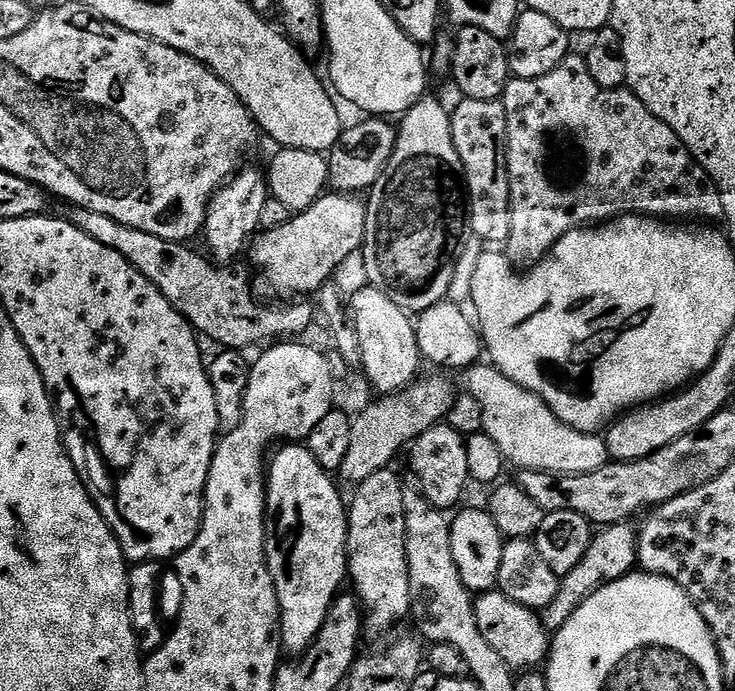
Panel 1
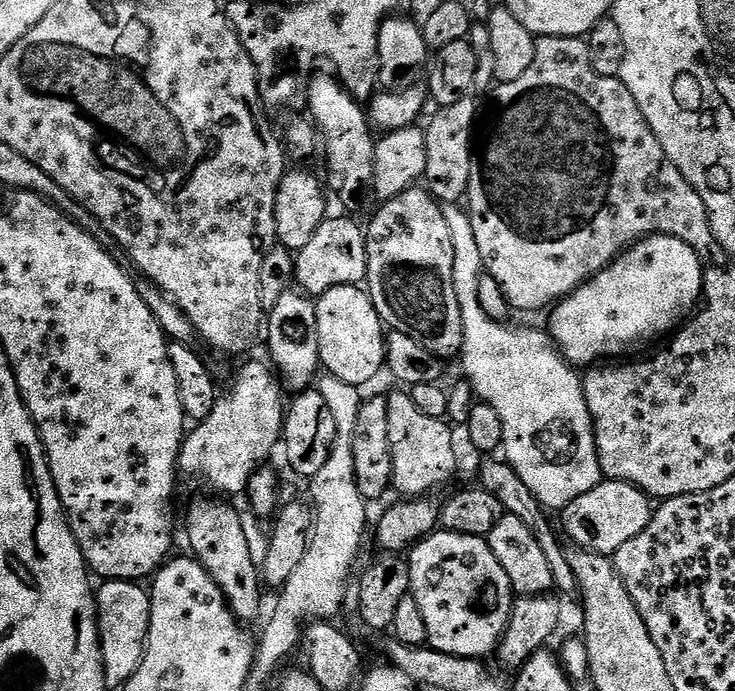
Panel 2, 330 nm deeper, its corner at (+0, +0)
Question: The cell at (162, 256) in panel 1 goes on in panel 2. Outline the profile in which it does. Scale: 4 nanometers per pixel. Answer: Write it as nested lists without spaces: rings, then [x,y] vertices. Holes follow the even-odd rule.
[[[348,214],[329,215],[322,222],[322,226],[318,226],[314,238],[310,238],[310,242],[306,242],[306,246],[302,246],[300,252],[295,253],[296,258],[296,274],[295,283],[309,297],[317,298],[326,294],[328,290],[336,286],[350,286],[351,284],[363,285],[368,278],[368,238],[363,227],[360,228],[355,224],[353,217]]]

